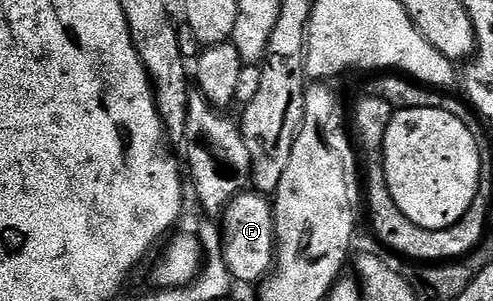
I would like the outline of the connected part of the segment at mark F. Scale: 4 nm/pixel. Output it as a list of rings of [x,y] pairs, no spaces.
[[[255,189],[241,191],[240,195],[224,210],[222,242],[229,276],[237,284],[263,283],[276,266],[276,212],[273,200],[267,195],[261,195]]]

